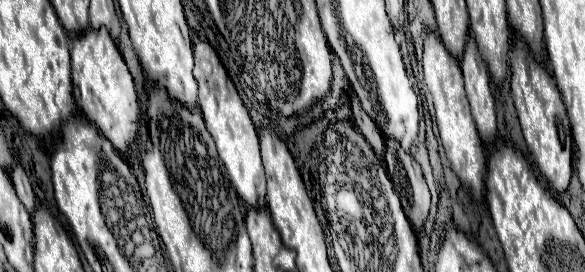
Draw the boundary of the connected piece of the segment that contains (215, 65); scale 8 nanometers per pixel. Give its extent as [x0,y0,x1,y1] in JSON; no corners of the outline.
[194,40,266,208]

